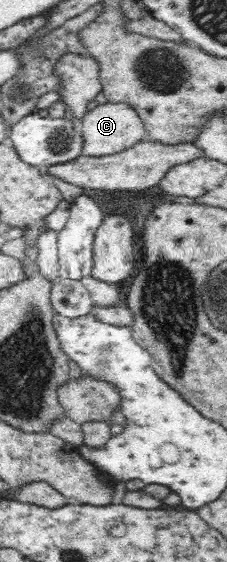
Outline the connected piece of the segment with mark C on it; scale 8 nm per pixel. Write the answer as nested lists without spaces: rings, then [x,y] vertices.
[[[107,102],[99,104],[80,117],[84,136],[84,156],[112,155],[135,143],[147,140],[149,135],[144,120],[132,104],[126,102]]]

